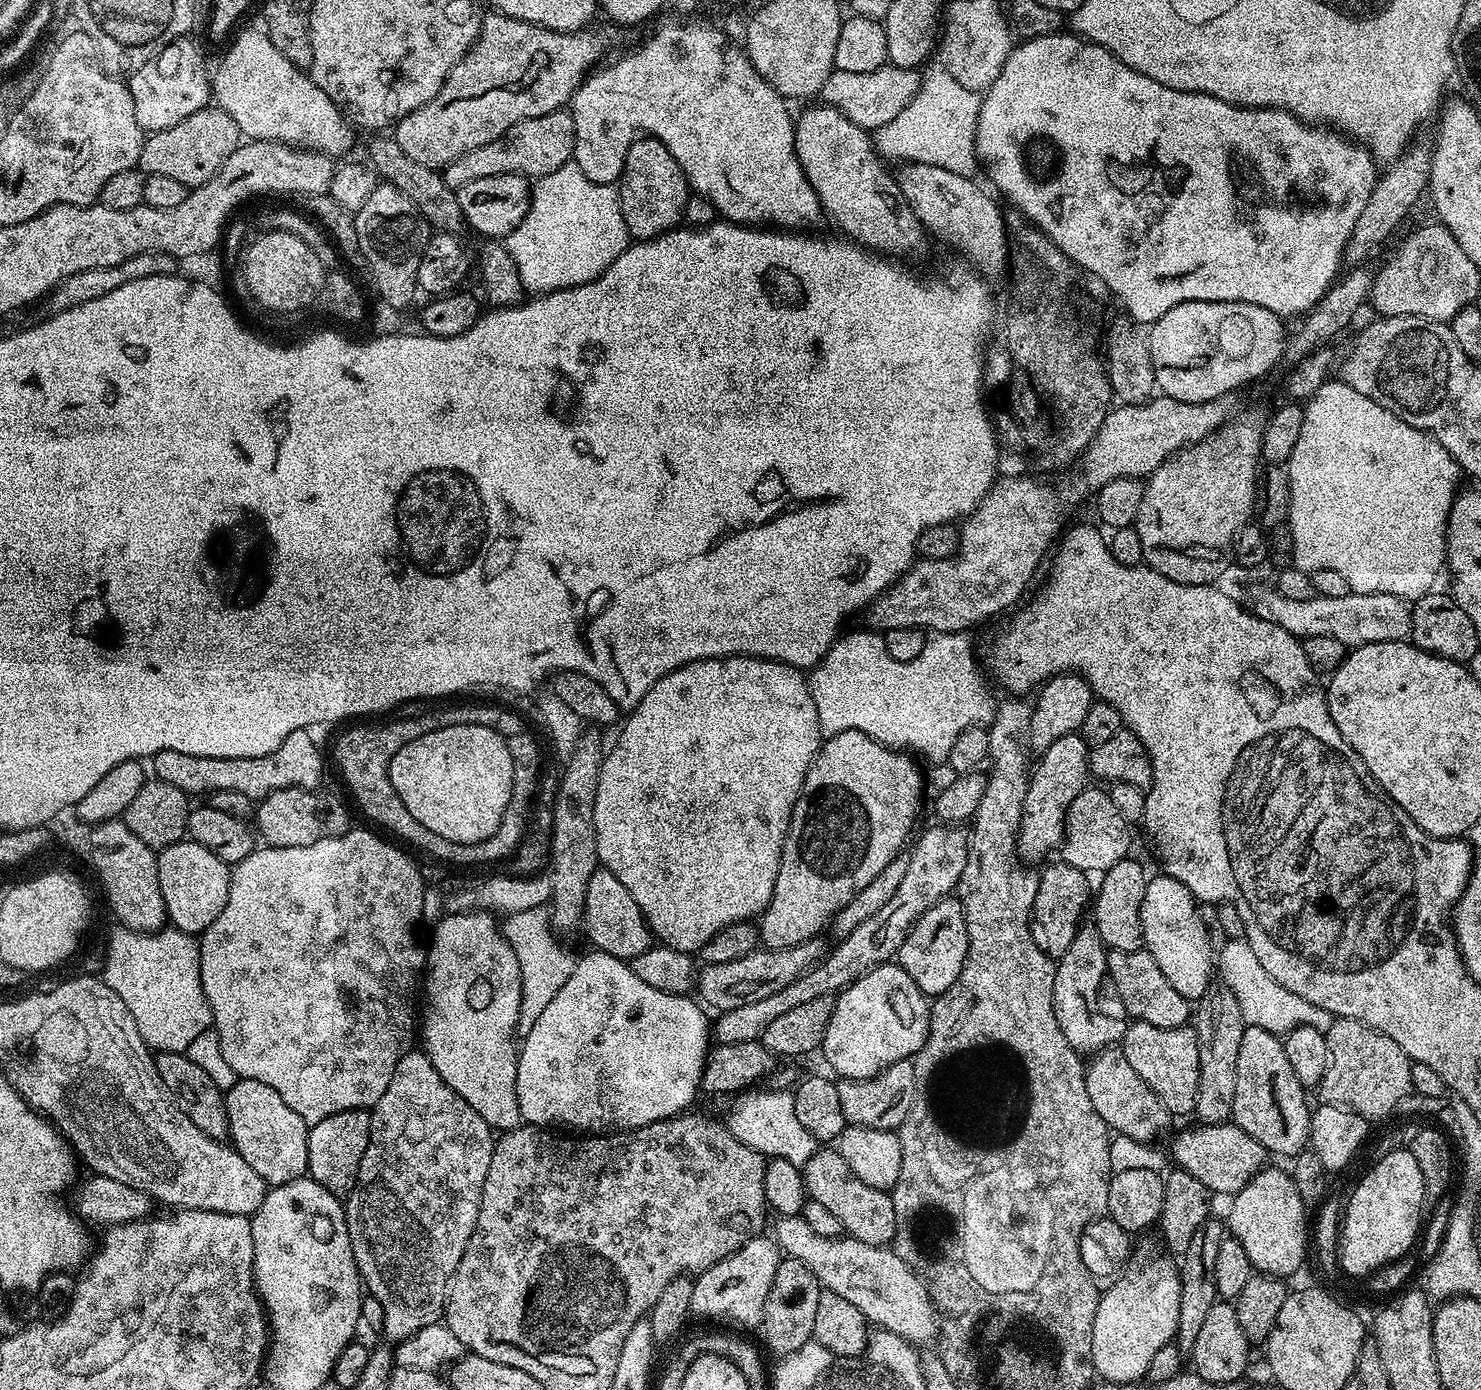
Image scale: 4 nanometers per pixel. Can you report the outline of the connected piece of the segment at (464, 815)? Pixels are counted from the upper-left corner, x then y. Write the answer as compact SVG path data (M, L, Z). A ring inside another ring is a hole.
M446 726L404 744L388 764L388 777L406 810L426 830L450 842L473 844L490 838L506 814L513 763L505 737L492 728Z

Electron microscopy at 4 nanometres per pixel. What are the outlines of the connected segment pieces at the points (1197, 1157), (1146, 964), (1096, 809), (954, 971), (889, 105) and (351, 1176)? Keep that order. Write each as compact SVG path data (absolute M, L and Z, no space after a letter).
M1197 1123L1195 1127L1184 1128L1173 1138L1170 1156L1179 1171L1194 1174L1194 1178L1198 1178L1198 1182L1202 1182L1209 1193L1216 1195L1217 1192L1220 1196L1231 1198L1265 1167L1264 1147L1250 1138L1250 1134L1246 1134L1246 1130L1242 1130L1236 1123Z
M1147 950L1138 952L1108 952L1108 976L1115 995L1126 1006L1129 1017L1133 1021L1150 1022L1150 1026L1163 1028L1183 1028L1190 1020L1190 1001L1158 970L1158 962Z
M1095 786L1083 788L1068 807L1068 817L1064 820L1062 841L1063 863L1082 870L1085 874L1109 872L1119 860L1125 859L1132 848L1132 832L1129 822L1118 814L1111 795Z
M956 898L940 900L930 910L926 910L906 934L898 953L900 967L906 970L906 974L910 974L910 978L914 978L916 985L929 998L941 996L943 992L950 990L967 962L966 918L964 908Z
M891 63L866 74L833 70L822 86L819 99L846 114L846 118L850 118L850 122L854 122L858 127L879 130L882 126L894 122L894 118L898 118L898 114L902 114L902 110L910 106L914 94L918 94L921 79L921 73L917 69L896 68Z
M355 1108L342 1110L342 1114L330 1114L330 1118L322 1118L322 1122L311 1125L308 1130L307 1175L326 1190L337 1194L347 1193L356 1181L362 1154L366 1154L371 1121L369 1109Z

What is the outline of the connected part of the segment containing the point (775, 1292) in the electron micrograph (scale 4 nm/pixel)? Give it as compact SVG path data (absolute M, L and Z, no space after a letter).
M791 1258L781 1259L778 1274L774 1274L774 1286L770 1286L770 1294L766 1298L762 1325L764 1340L776 1358L789 1356L813 1339L814 1313L818 1310L821 1291L818 1278L814 1278L805 1264Z

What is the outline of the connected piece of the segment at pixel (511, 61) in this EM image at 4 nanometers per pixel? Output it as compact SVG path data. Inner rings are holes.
M493 11L491 15L485 15L483 17L480 26L480 37L473 42L472 49L452 67L450 74L446 78L446 82L442 82L442 90L438 90L438 94L433 100L426 102L426 106L414 110L410 114L406 114L406 118L402 118L394 126L394 139L396 139L398 146L407 156L414 158L414 162L422 162L426 166L437 170L443 169L445 164L462 158L462 154L466 154L470 150L478 150L478 146L486 146L486 142L494 142L494 138L498 138L503 132L510 130L510 126L522 122L526 118L538 118L542 114L561 111L571 101L573 94L579 90L580 83L584 80L584 77L605 59L605 57L603 58L604 40L598 33L592 32L593 30L555 32L549 28L539 28L537 24L531 24L525 20L504 16L497 11Z

